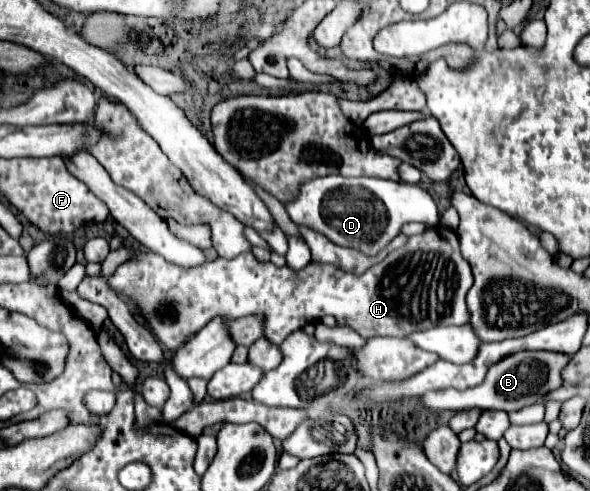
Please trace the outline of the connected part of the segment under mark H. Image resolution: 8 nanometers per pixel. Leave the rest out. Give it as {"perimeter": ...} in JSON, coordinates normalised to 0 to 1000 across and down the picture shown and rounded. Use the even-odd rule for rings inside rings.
{"perimeter":[[[734,460],[717,477],[697,481],[690,501],[663,513],[646,538],[629,542],[612,562],[541,534],[527,534],[514,550],[493,550],[490,542],[469,546],[459,534],[436,534],[436,525],[425,513],[392,530],[368,525],[361,534],[347,534],[344,542],[331,542],[331,546],[297,542],[266,517],[236,517],[229,530],[205,538],[198,554],[181,566],[181,578],[192,591],[222,607],[229,619],[236,619],[239,640],[249,652],[249,664],[263,676],[263,684],[280,705],[297,713],[320,684],[327,684],[351,656],[358,656],[358,648],[364,644],[408,648],[422,640],[446,640],[446,688],[453,688],[466,705],[473,705],[473,697],[480,697],[493,676],[514,668],[517,660],[544,652],[554,640],[568,644],[575,664],[592,664],[615,688],[690,684],[703,672],[727,672],[734,664],[761,664],[761,660],[781,664],[795,652],[788,603],[802,582],[802,558],[795,534],[778,513],[775,477],[758,464]]]}

